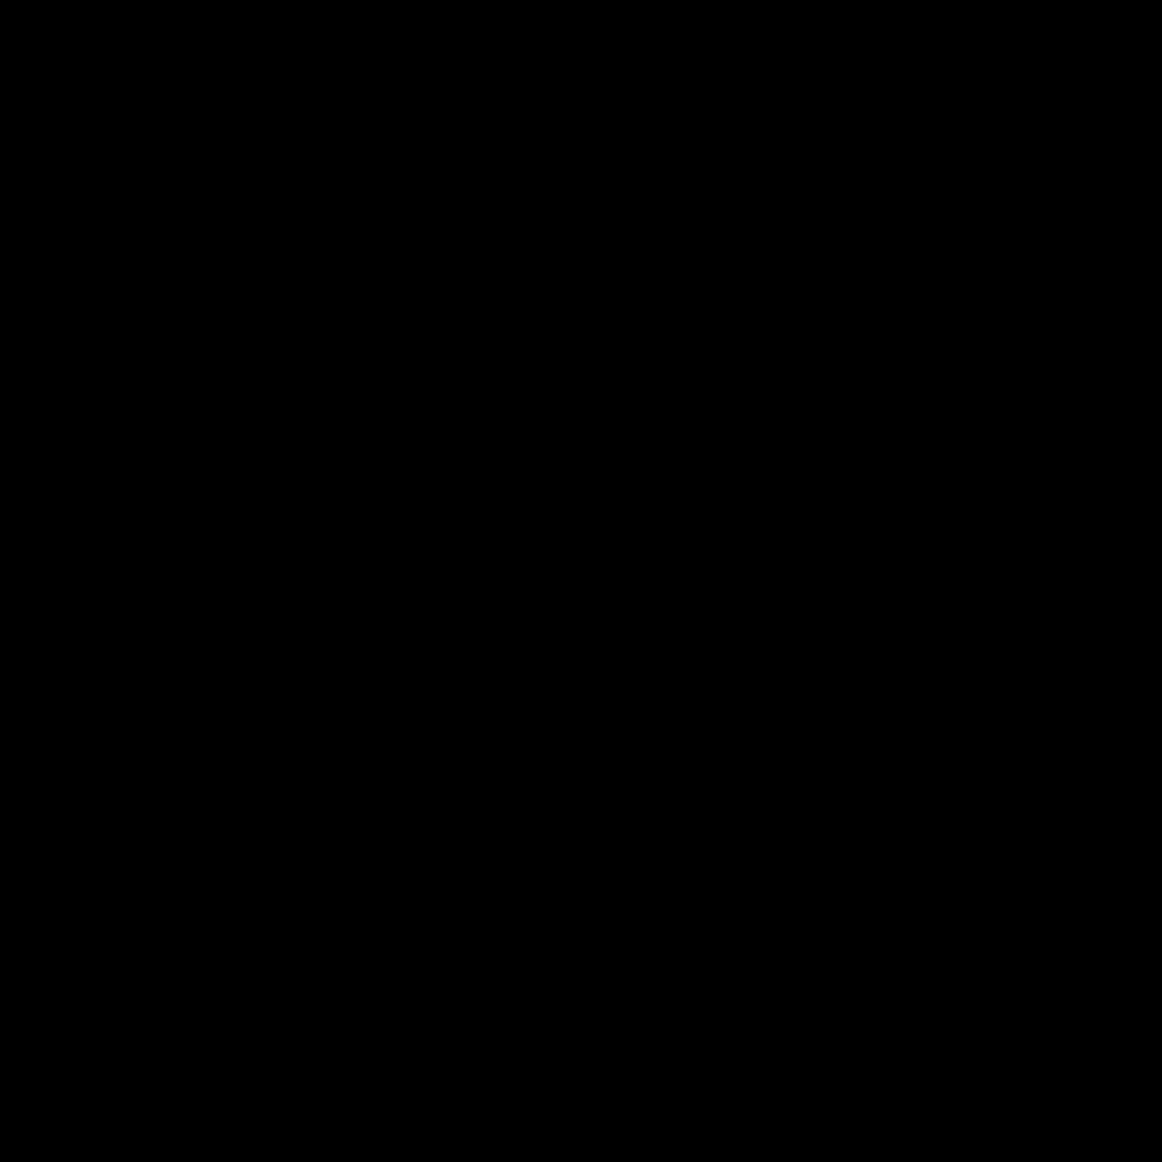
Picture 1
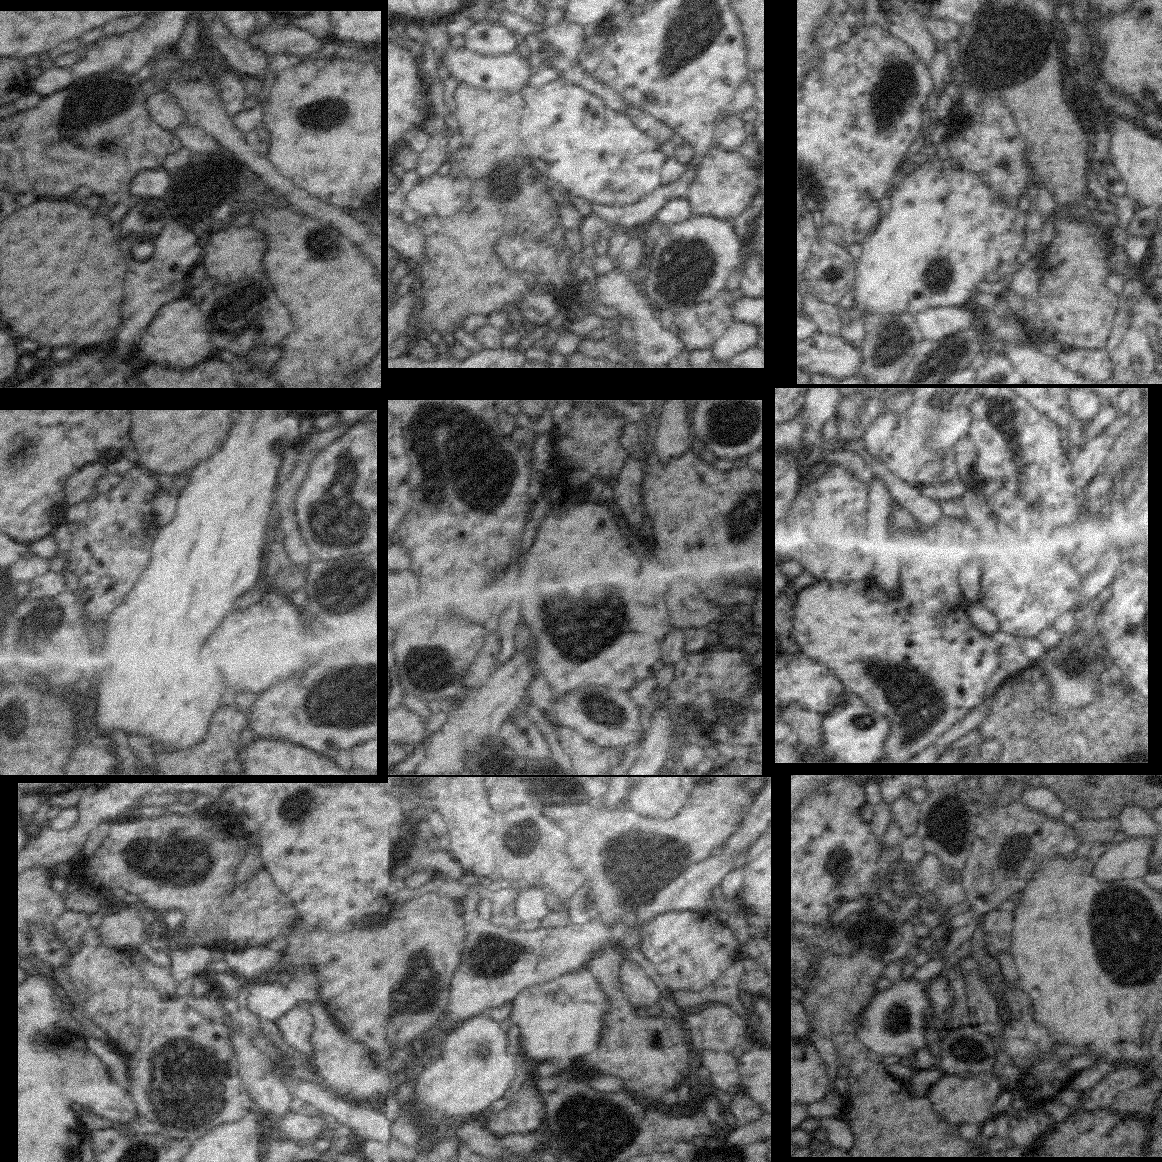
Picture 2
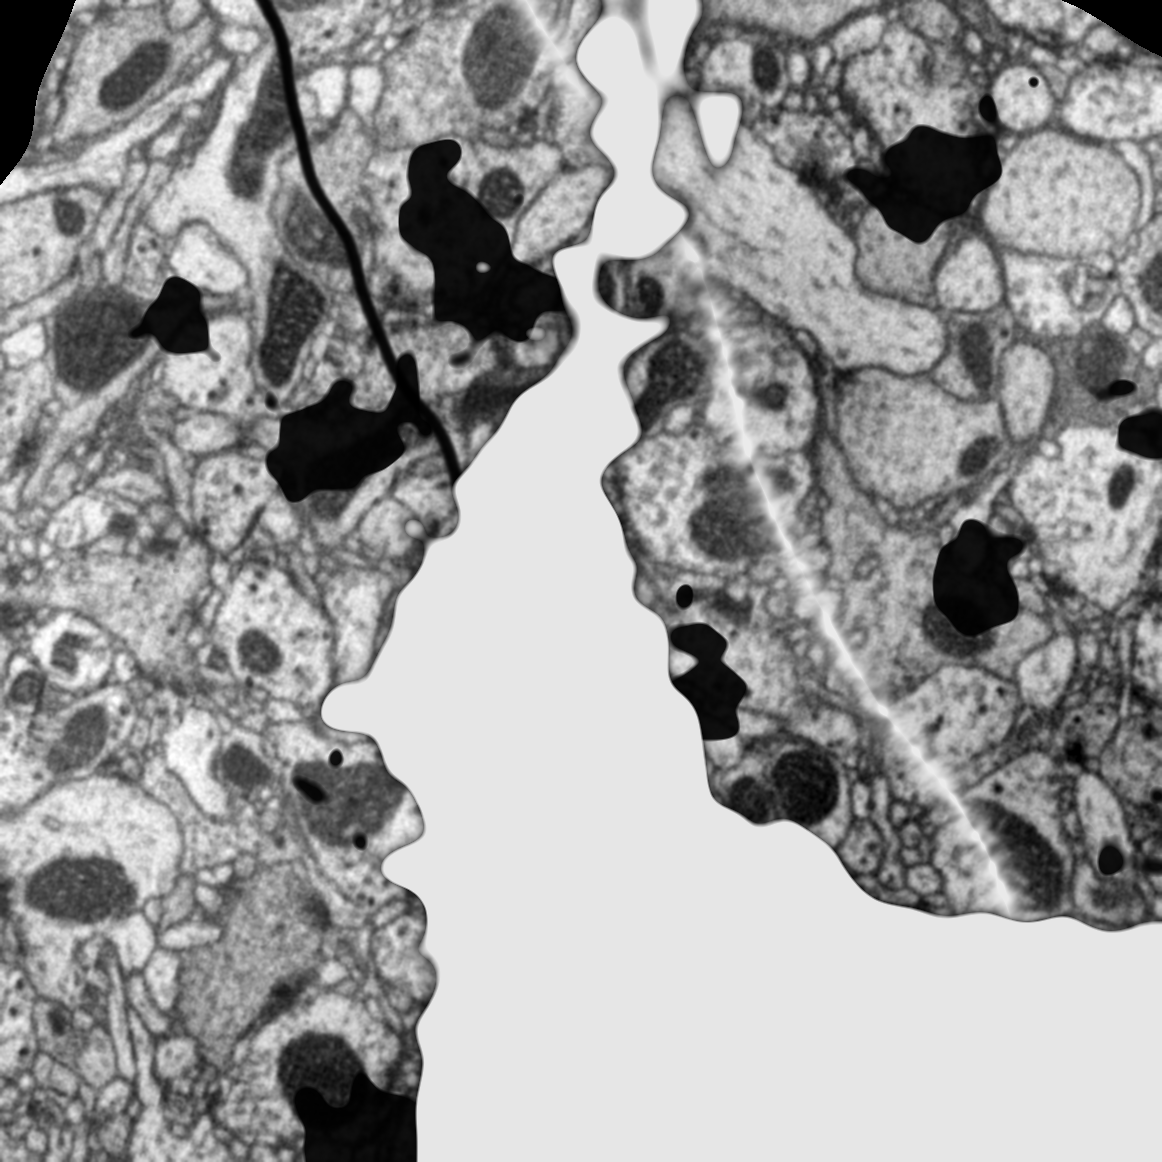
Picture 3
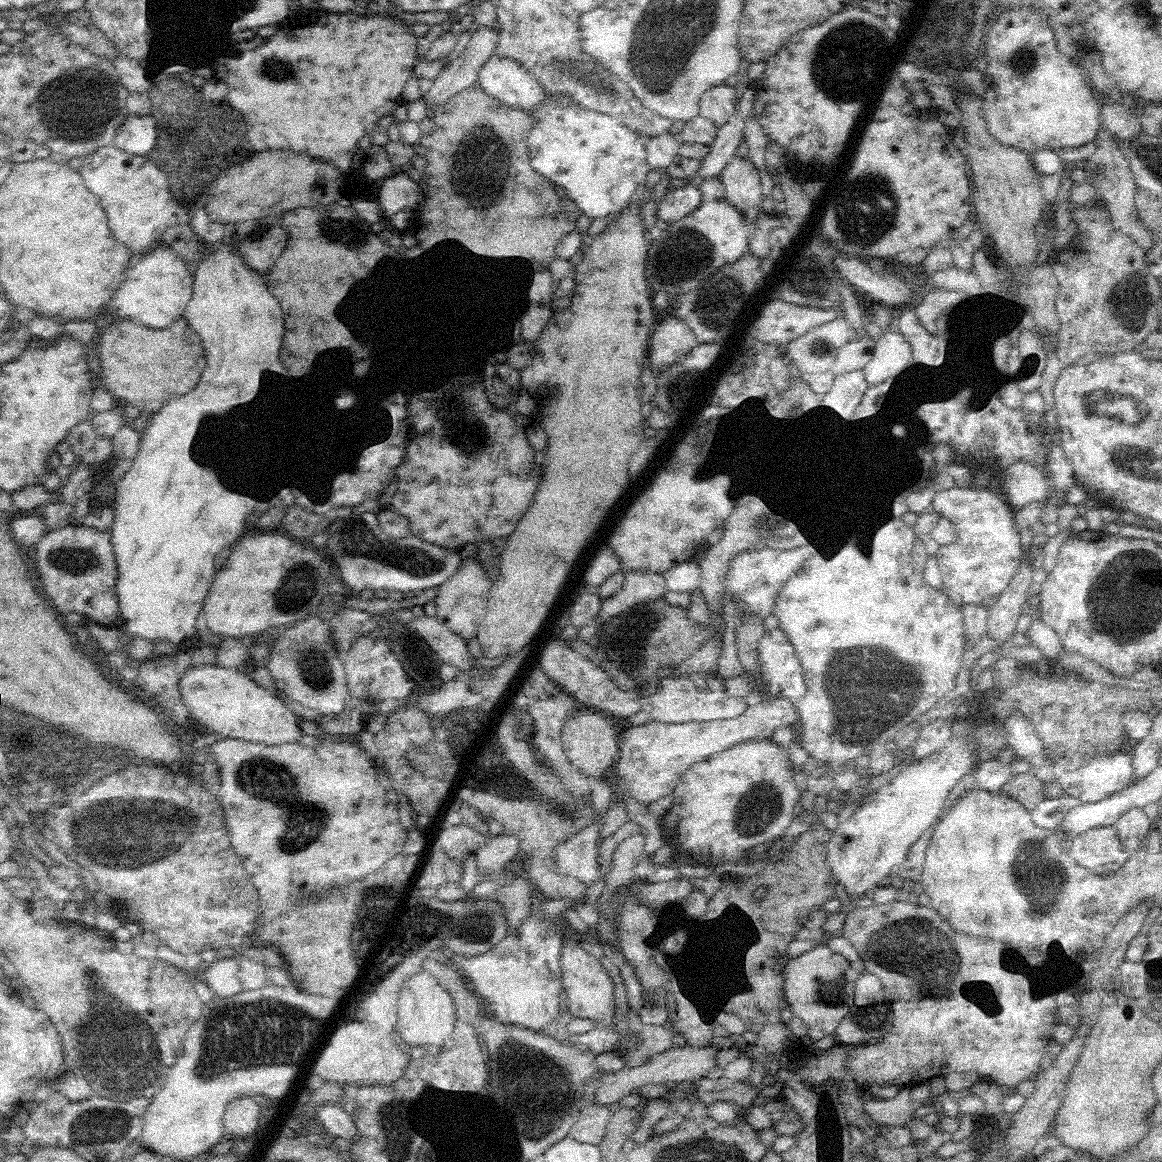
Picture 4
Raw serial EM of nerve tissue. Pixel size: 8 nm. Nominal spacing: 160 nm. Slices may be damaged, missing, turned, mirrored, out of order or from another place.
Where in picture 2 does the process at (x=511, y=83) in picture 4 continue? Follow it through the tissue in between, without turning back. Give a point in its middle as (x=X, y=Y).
(x=509, y=73)

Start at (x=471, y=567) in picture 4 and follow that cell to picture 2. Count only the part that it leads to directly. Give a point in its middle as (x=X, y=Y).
(x=486, y=661)

